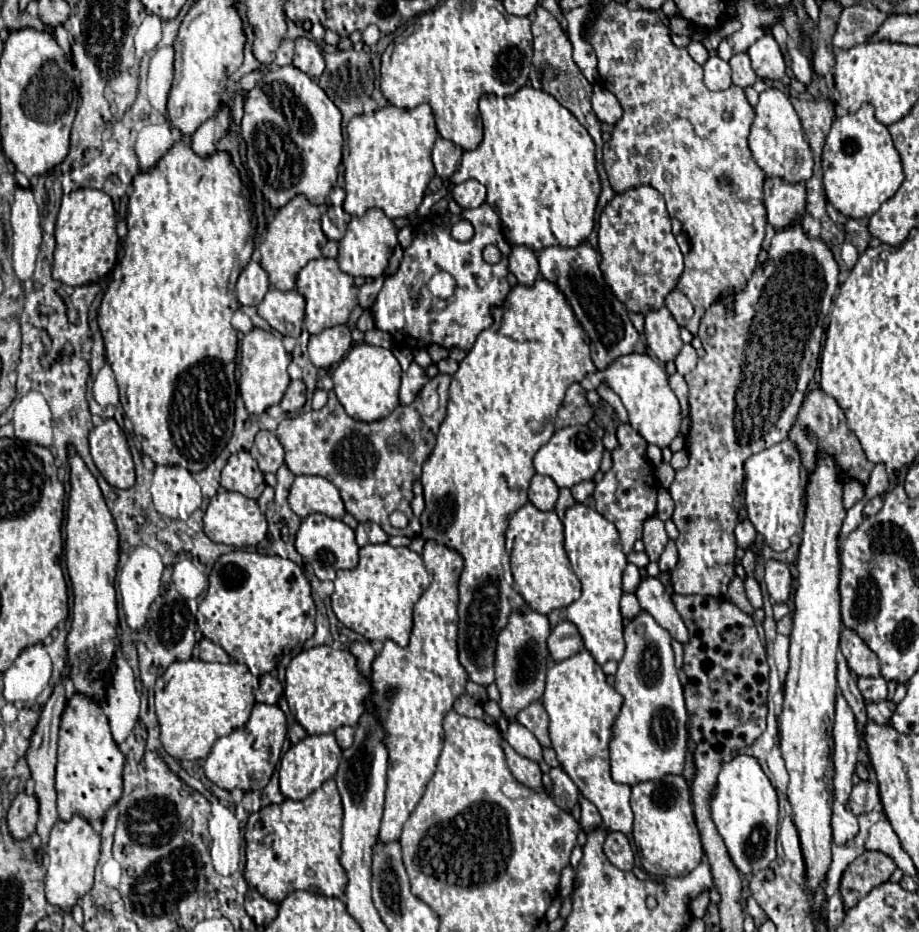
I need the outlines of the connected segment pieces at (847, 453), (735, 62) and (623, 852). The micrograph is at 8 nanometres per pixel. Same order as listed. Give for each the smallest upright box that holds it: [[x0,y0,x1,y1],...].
[[788,388,874,484],[728,54,758,88],[604,832,634,870]]

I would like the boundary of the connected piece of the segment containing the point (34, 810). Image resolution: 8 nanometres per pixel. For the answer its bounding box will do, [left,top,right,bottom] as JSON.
[8,792,38,840]

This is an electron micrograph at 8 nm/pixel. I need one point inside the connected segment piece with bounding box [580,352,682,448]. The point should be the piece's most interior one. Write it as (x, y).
(641, 382)

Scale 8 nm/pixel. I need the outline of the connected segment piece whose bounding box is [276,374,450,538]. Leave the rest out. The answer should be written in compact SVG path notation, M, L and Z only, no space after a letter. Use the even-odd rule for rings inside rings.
M440 374L440 376L436 376L436 378L432 378L430 380L430 384L426 386L426 388L430 388L430 386L434 386L434 390L438 390L438 386L440 386L440 408L434 412L434 416L432 418L426 418L424 420L424 398L428 396L428 390L422 390L420 394L418 394L418 398L412 402L412 404L408 404L408 406L398 406L390 416L386 416L386 418L382 418L382 420L376 420L376 422L358 422L358 420L354 420L354 418L350 418L348 414L346 414L346 410L344 410L344 406L338 402L338 398L336 398L336 394L330 390L328 392L328 402L326 402L326 406L322 408L322 410L312 410L312 412L302 412L302 414L298 414L298 416L294 416L294 418L286 418L286 420L282 420L280 424L278 424L278 430L276 430L276 436L278 436L278 440L280 440L280 444L282 444L282 448L284 448L284 452L286 452L286 466L288 466L288 470L294 474L294 476L322 476L322 478L326 478L326 480L330 480L338 490L340 490L340 496L342 496L342 500L344 500L344 506L346 506L346 512L350 512L358 522L376 522L376 524L380 524L382 526L382 530L388 534L388 536L394 536L394 534L400 534L400 536L408 536L408 538L416 538L418 534L420 534L420 520L412 514L412 508L410 508L410 502L412 502L412 498L414 498L414 494L412 494L412 484L420 478L420 474L422 474L422 464L426 462L426 458L430 456L430 452L432 452L432 448L434 448L434 438L436 438L436 432L438 432L438 424L444 420L444 416L446 416L446 400L448 400L448 376L444 376L444 374ZM394 510L400 510L400 512L404 512L406 514L406 518L408 518L408 526L406 528L394 528L394 526L390 526L390 522L388 522L388 516L394 512Z

